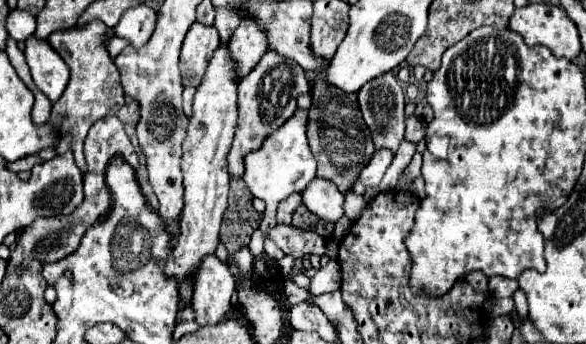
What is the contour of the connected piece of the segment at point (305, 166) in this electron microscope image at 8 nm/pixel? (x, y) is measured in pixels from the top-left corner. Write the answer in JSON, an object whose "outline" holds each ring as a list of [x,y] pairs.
{"outline":[[[295,111],[295,115],[289,117],[289,121],[285,121],[277,131],[273,131],[259,149],[249,151],[245,155],[245,173],[243,173],[243,181],[247,185],[247,189],[251,191],[253,197],[261,199],[267,203],[267,209],[263,213],[263,221],[261,221],[261,231],[265,235],[265,243],[267,247],[273,245],[273,241],[269,239],[269,231],[277,225],[277,205],[279,201],[283,201],[285,197],[289,197],[295,191],[303,191],[313,179],[315,179],[315,159],[313,153],[307,147],[307,139],[305,139],[305,123],[307,123],[307,111]]]}

